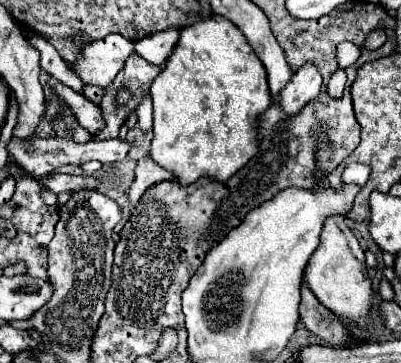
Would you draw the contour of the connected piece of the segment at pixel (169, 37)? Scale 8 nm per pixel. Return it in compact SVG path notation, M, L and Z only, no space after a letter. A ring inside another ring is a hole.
M174 28L158 32L158 34L150 34L136 42L136 54L140 54L150 64L162 66L166 62L166 58L170 56L176 40L178 40L178 30L174 30Z

